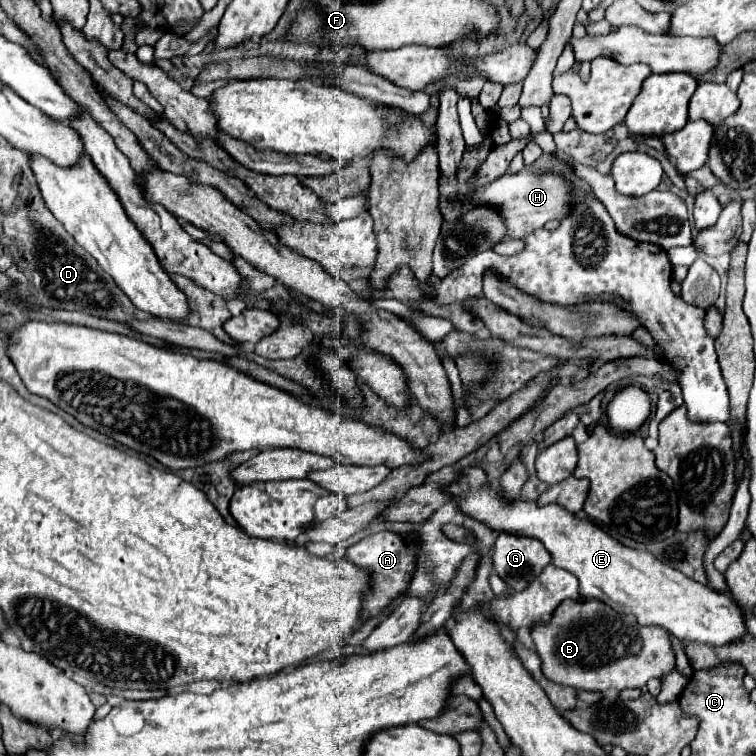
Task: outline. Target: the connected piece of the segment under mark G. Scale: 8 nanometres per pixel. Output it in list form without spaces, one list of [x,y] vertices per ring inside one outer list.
[[[501,533],[495,541],[493,569],[511,591],[527,589],[529,581],[535,581],[549,563],[551,557],[537,539]]]

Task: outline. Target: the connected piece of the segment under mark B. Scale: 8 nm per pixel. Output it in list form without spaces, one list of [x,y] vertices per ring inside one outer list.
[[[597,599],[563,601],[545,625],[533,625],[531,639],[541,659],[543,675],[579,691],[607,691],[643,687],[651,677],[661,679],[675,669],[669,633],[653,625],[637,625],[633,615],[617,613]]]

